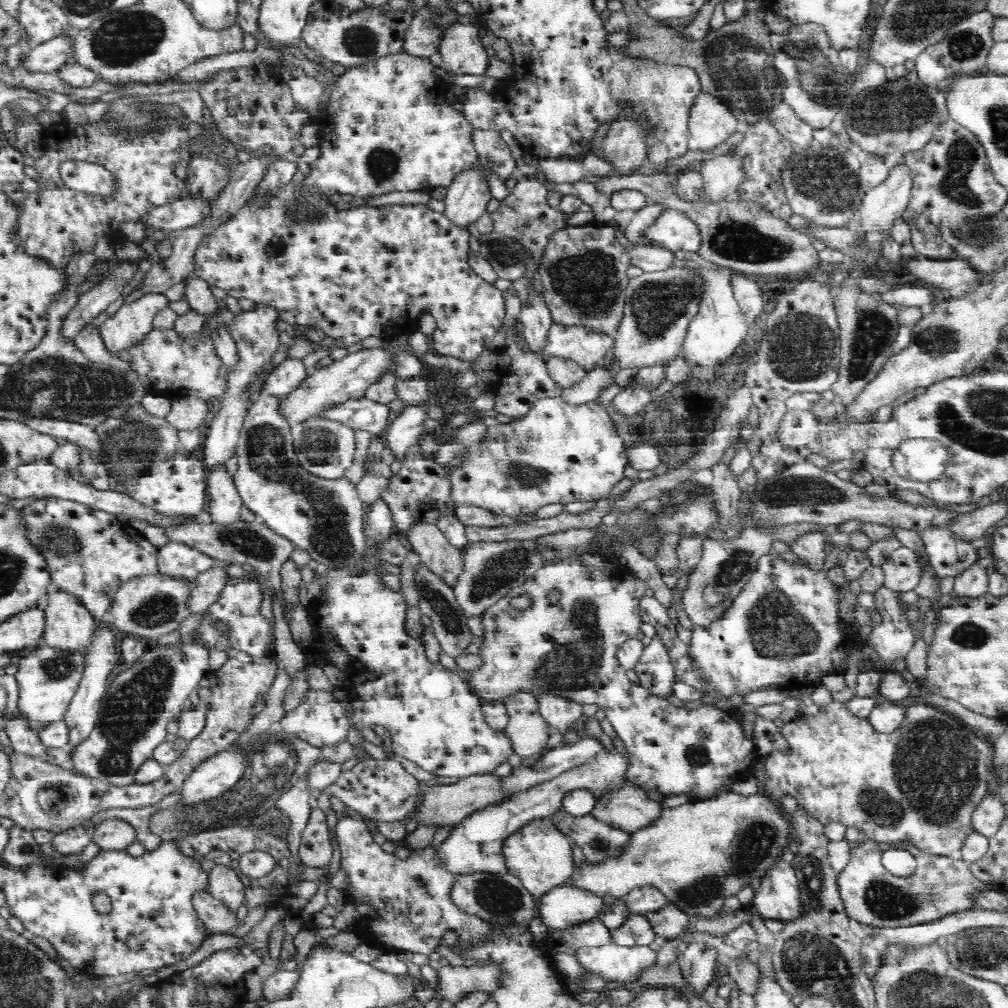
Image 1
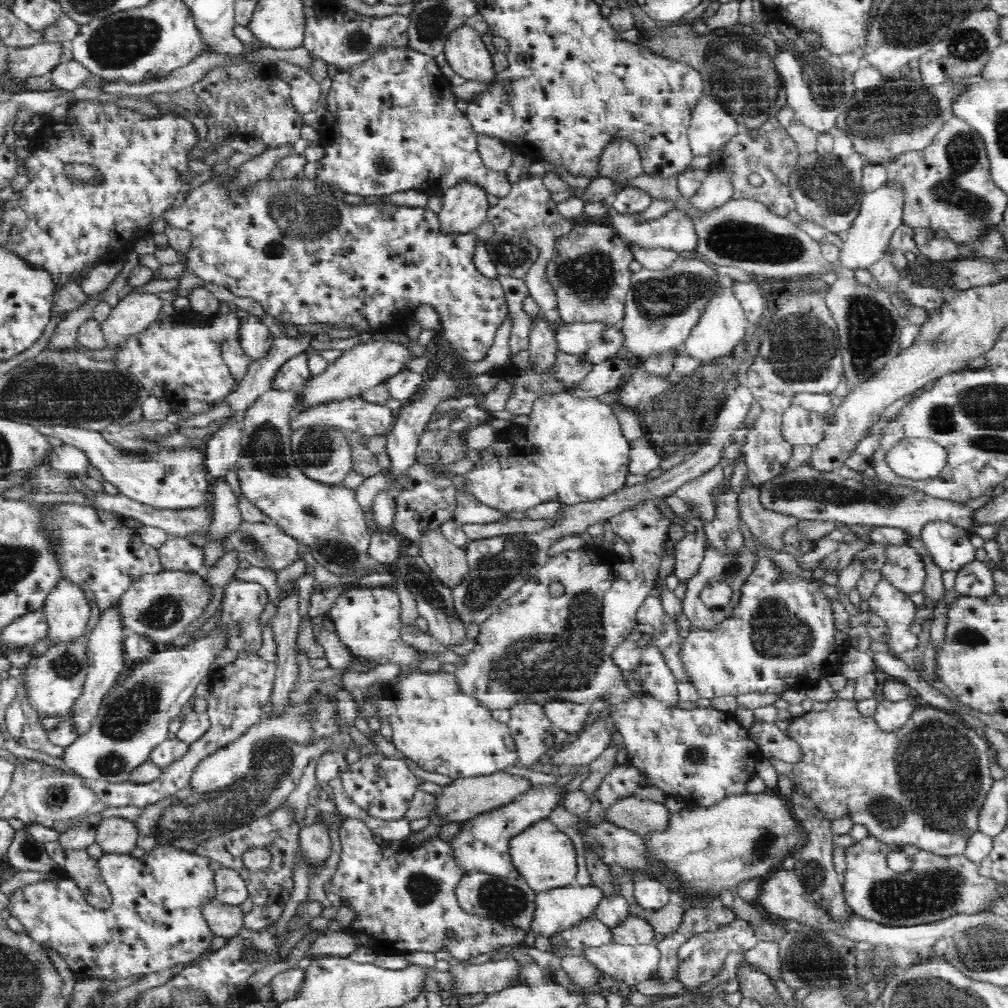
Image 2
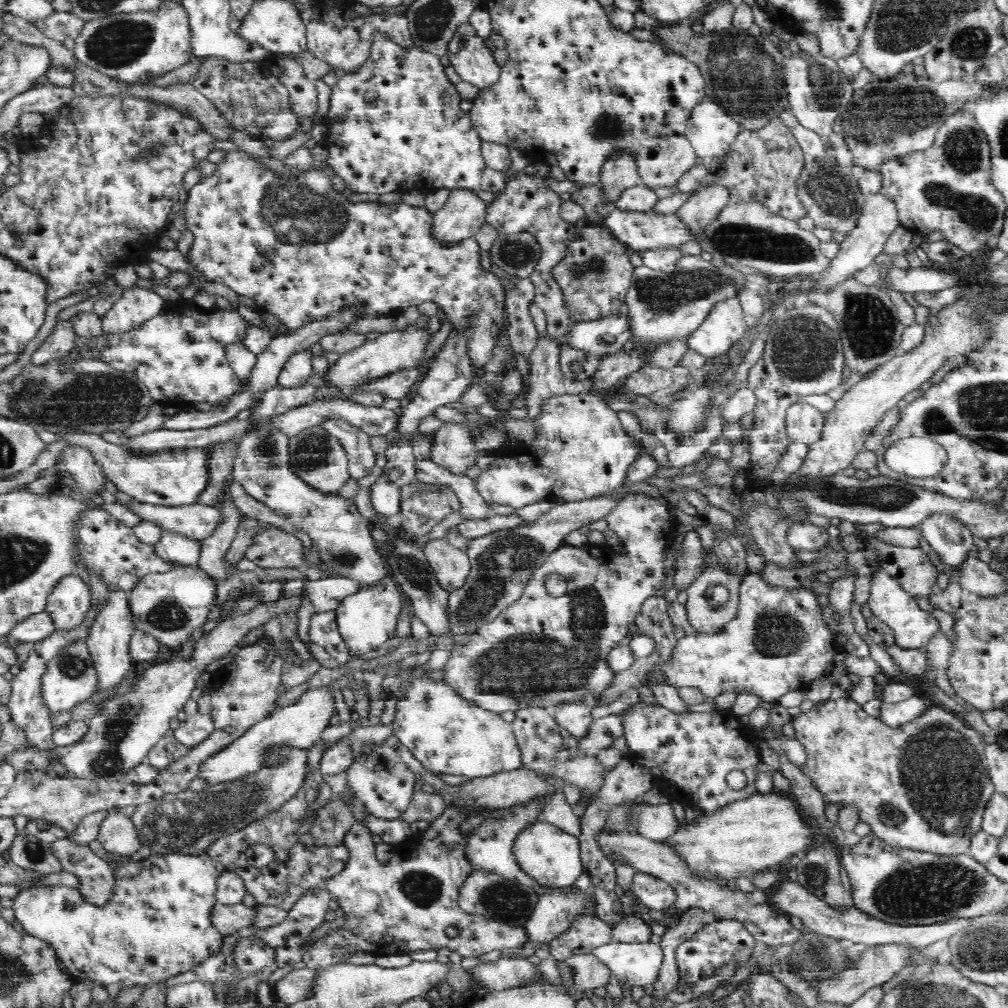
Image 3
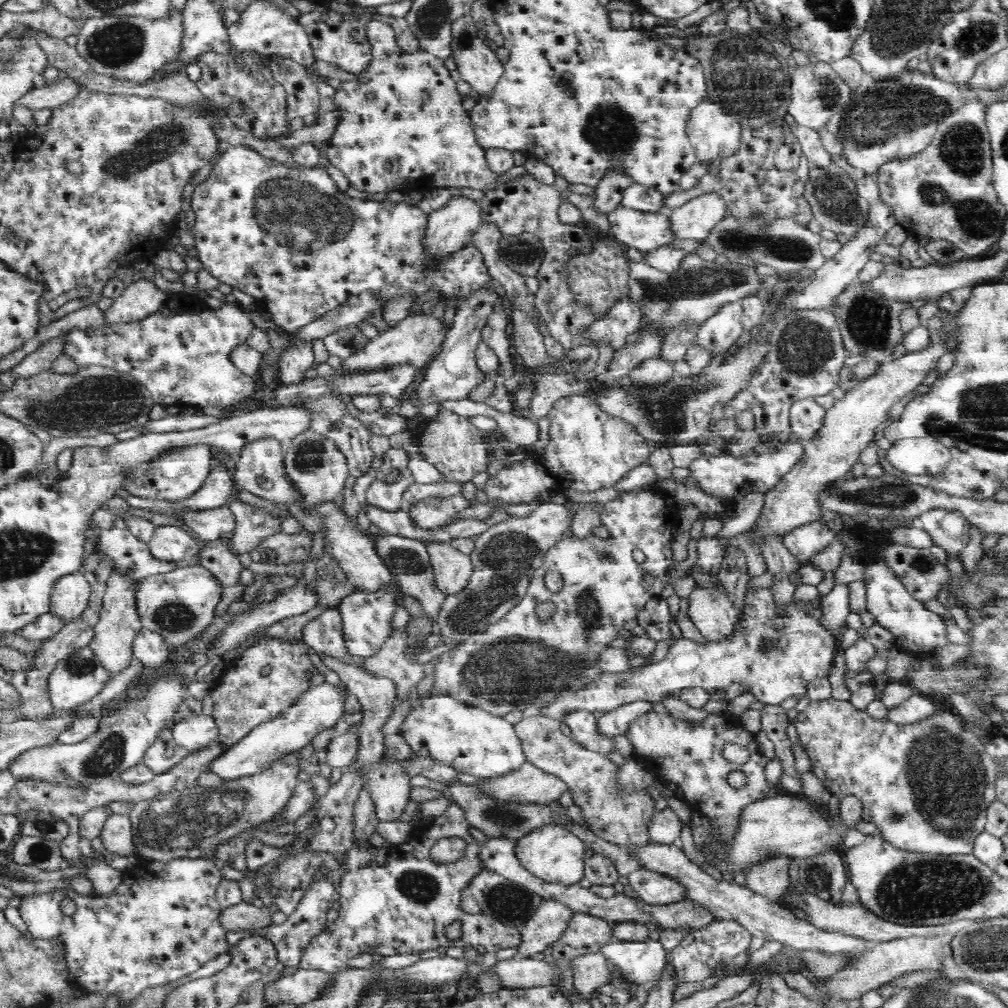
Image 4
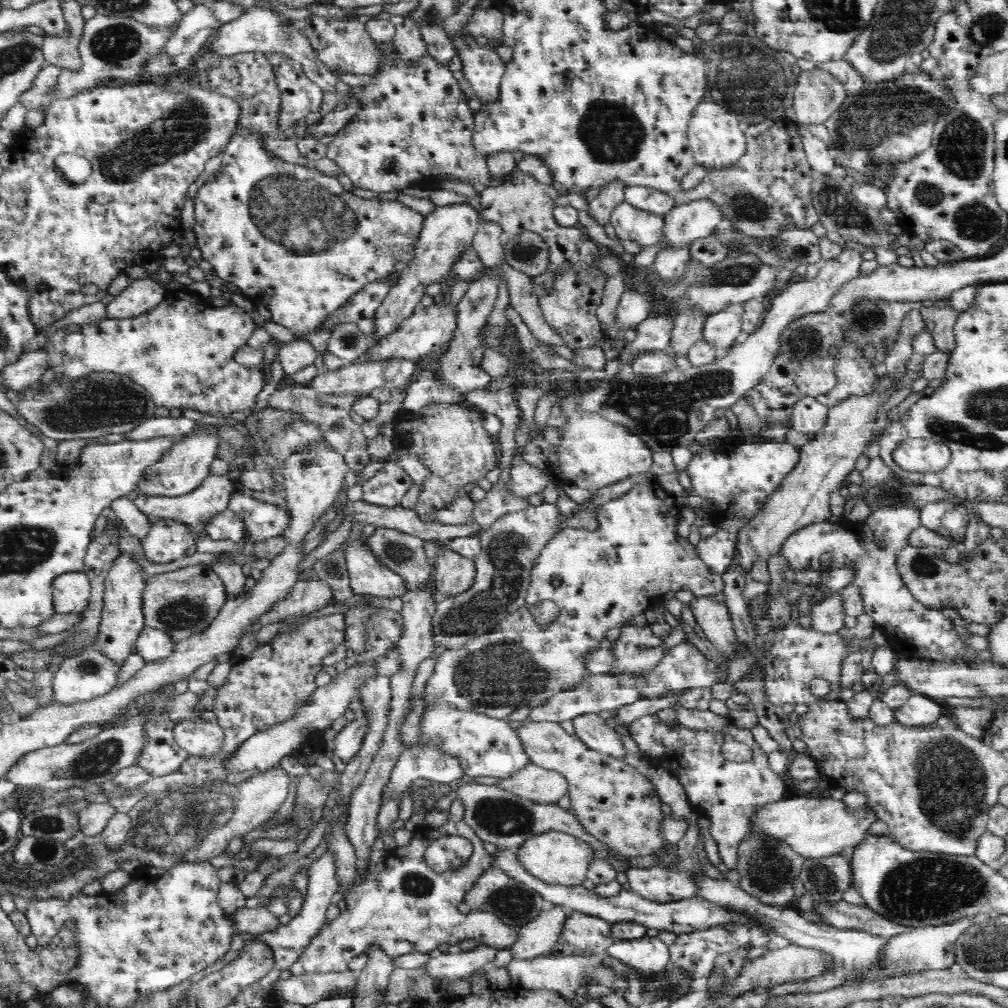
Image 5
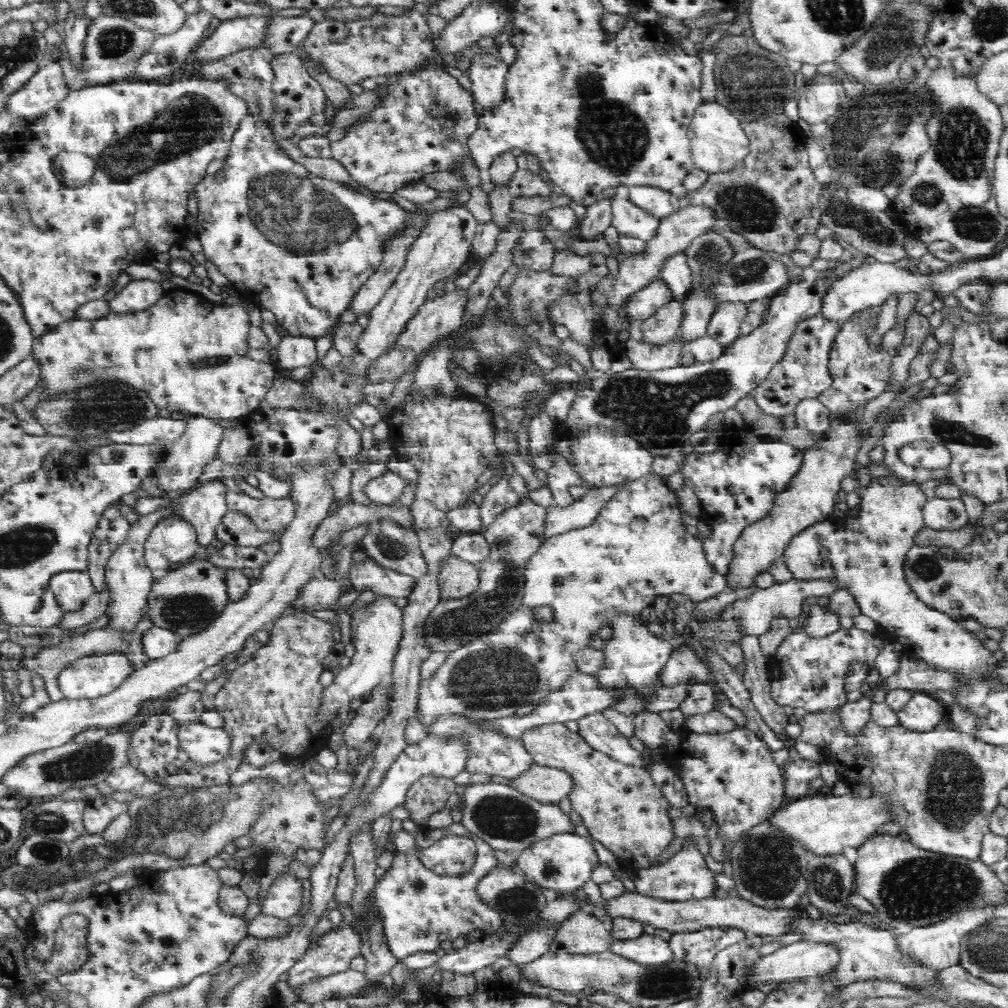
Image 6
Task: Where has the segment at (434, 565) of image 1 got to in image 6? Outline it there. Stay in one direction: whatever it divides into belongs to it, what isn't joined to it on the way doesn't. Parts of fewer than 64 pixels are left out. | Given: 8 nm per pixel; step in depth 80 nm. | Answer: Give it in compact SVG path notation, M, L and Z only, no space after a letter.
M454 555L444 562L439 581L441 600L445 602L466 598L480 588L477 565Z

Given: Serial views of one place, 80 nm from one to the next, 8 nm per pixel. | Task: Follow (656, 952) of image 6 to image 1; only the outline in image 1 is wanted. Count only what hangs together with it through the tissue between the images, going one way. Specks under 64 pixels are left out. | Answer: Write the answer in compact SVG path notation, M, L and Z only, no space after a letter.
M612 942L579 948L575 955L588 971L607 981L639 981L644 970L657 964L656 952L649 945L625 947Z

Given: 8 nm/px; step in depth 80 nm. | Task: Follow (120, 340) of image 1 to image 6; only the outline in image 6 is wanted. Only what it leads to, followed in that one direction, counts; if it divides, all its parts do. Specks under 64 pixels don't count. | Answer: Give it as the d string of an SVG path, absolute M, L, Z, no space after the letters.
M133 279L113 300L110 300L109 306L114 313L140 312L156 304L164 293L161 284L154 280Z

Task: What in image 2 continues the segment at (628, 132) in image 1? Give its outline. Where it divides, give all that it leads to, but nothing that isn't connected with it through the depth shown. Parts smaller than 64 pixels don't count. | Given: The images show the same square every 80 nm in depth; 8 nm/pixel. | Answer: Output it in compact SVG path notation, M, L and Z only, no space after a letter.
M620 140L608 144L600 158L599 174L615 184L615 190L630 187L632 180L645 175L635 144Z

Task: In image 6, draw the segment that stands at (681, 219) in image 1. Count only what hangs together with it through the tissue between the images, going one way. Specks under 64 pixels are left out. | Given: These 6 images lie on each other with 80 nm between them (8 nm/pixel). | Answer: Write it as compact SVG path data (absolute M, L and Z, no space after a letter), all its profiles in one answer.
M611 197L613 212L612 228L617 228L620 236L630 236L645 242L654 236L659 219L652 213L636 206L629 198Z

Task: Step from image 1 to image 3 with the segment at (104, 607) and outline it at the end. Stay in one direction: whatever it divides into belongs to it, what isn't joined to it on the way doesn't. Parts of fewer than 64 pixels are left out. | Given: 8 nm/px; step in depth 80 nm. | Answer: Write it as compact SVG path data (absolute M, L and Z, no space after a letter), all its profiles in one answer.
M104 509L86 510L78 520L78 563L83 563L90 572L101 574L108 579L108 592L120 587L132 590L144 576L175 570L174 564L162 560L153 550L133 533L133 528L125 526Z

